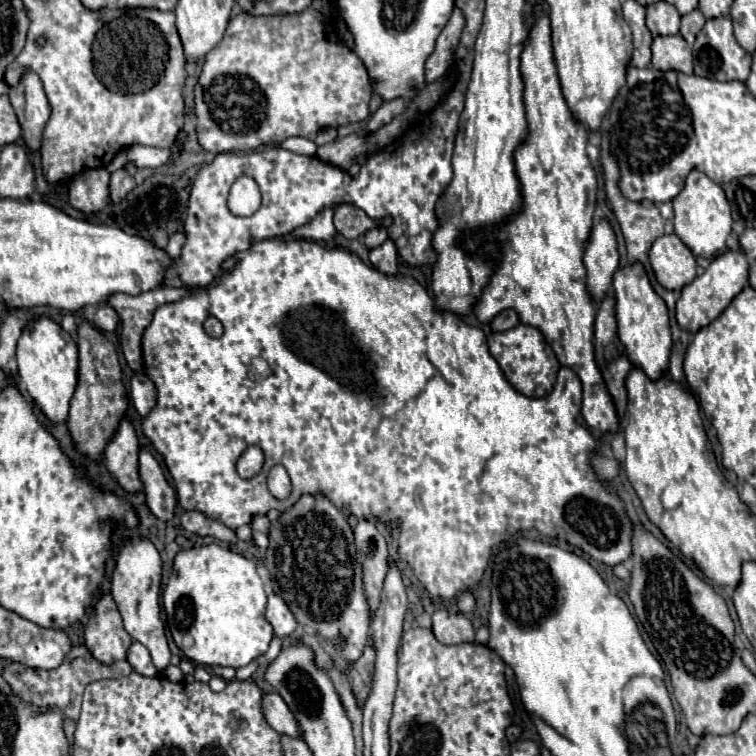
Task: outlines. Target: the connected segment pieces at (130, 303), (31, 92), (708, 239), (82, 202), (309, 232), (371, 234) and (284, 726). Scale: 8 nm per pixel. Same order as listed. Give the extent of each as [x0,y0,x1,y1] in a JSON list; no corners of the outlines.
[[109,284,195,372],[9,72,49,152],[673,170,731,258],[69,168,109,214],[291,208,337,242],[365,226,387,248],[263,692,301,738]]

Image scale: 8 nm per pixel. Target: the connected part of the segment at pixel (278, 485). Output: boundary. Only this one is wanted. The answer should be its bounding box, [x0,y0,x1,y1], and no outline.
[267,466,291,500]

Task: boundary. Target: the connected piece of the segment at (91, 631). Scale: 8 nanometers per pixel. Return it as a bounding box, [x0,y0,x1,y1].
[85,594,133,666]

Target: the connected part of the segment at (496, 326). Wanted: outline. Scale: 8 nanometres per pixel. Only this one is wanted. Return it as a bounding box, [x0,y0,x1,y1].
[491,310,519,332]

